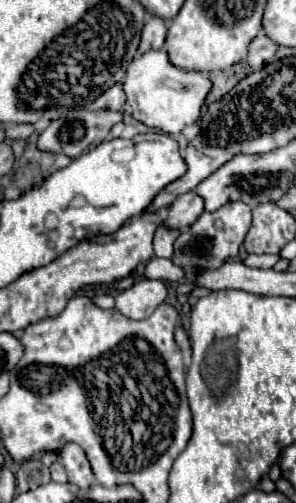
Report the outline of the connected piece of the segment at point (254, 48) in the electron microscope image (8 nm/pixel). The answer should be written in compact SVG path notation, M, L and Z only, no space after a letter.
M264 31L256 35L256 39L248 47L248 63L250 67L264 67L274 61L274 55L278 51L278 43L274 43Z

